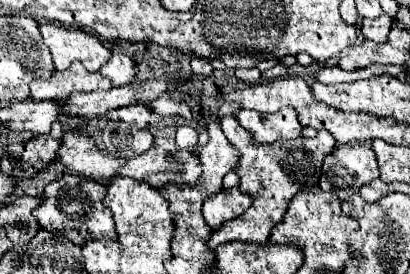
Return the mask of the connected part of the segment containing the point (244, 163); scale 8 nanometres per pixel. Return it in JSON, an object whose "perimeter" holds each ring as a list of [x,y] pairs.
{"perimeter":[[[233,116],[221,118],[221,128],[231,146],[239,152],[239,162],[235,166],[235,172],[239,176],[239,190],[249,194],[253,198],[253,206],[239,218],[223,224],[219,232],[213,232],[209,244],[211,248],[217,248],[219,244],[231,242],[231,240],[247,240],[247,242],[259,242],[265,244],[271,236],[271,230],[275,224],[281,222],[283,214],[289,208],[289,202],[295,194],[309,190],[319,184],[321,176],[321,164],[323,158],[335,148],[335,140],[329,132],[319,132],[315,138],[299,138],[299,140],[283,140],[275,144],[251,144],[251,136],[239,128],[239,122]]]}

